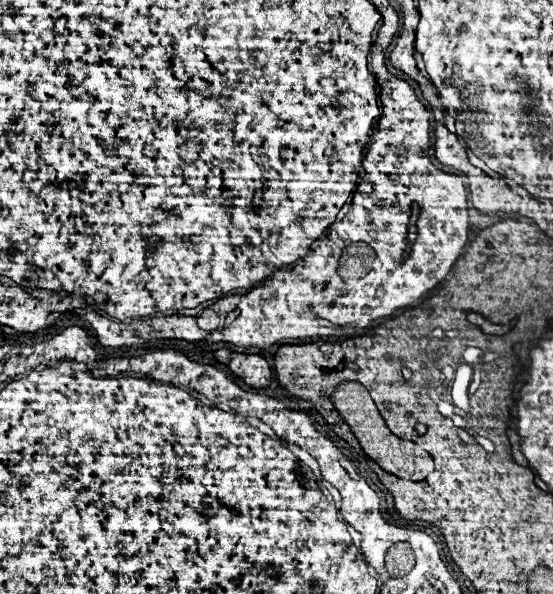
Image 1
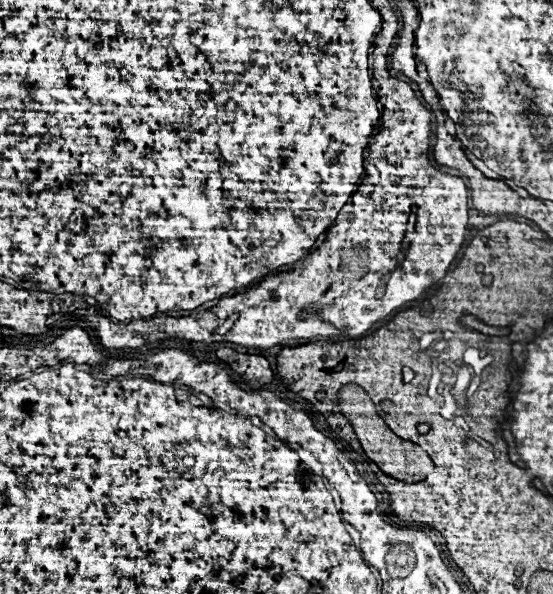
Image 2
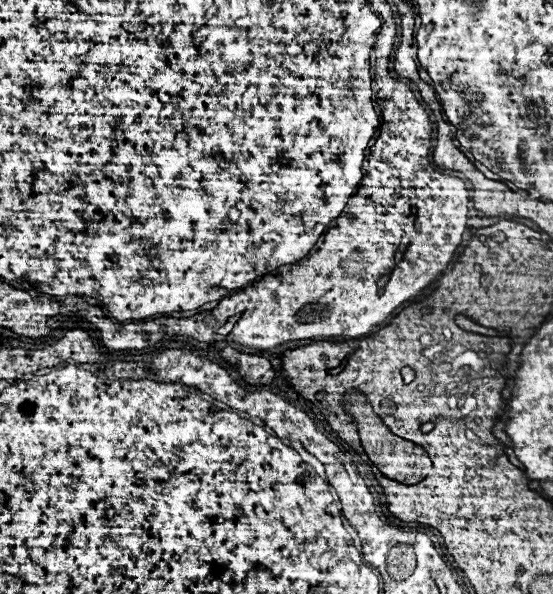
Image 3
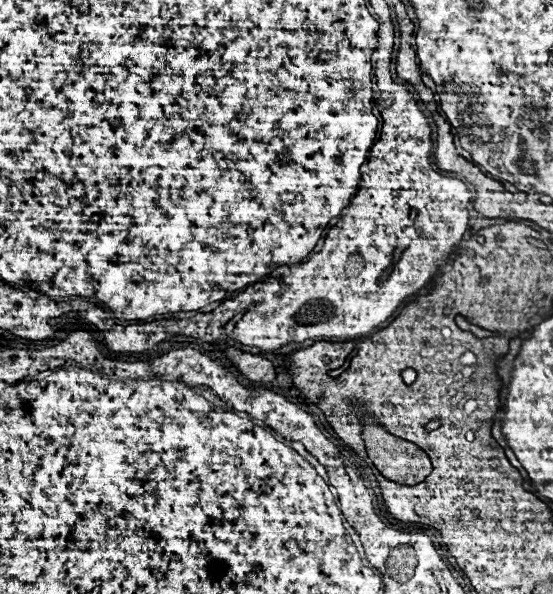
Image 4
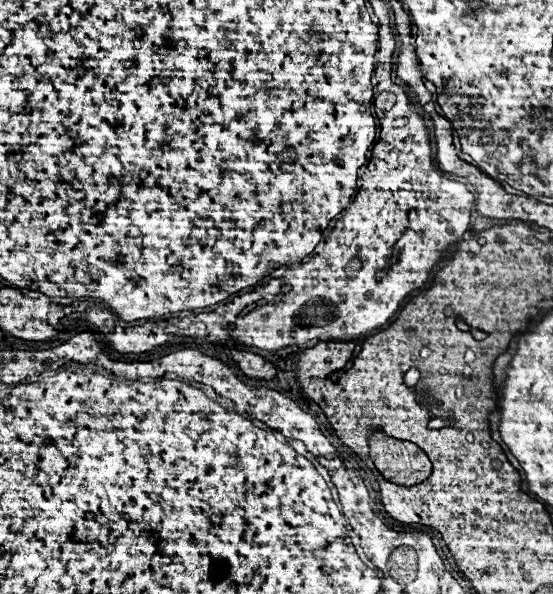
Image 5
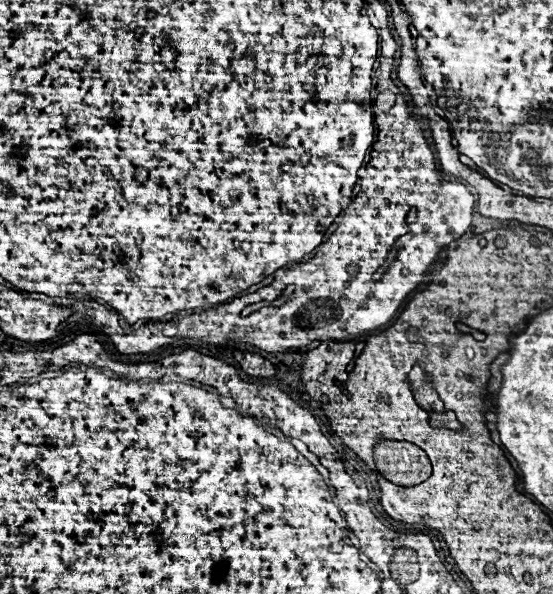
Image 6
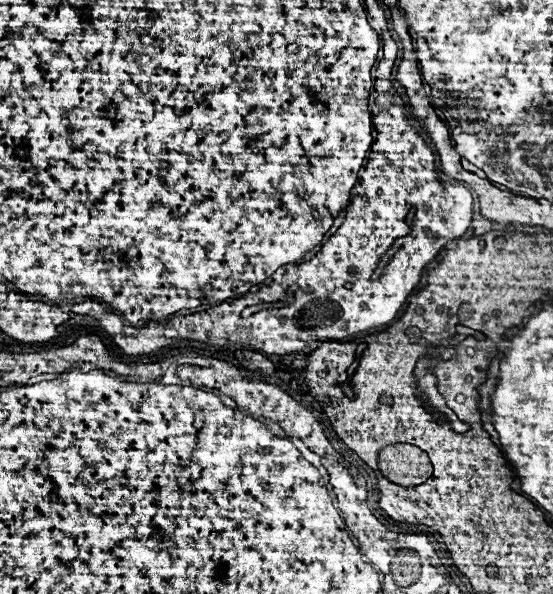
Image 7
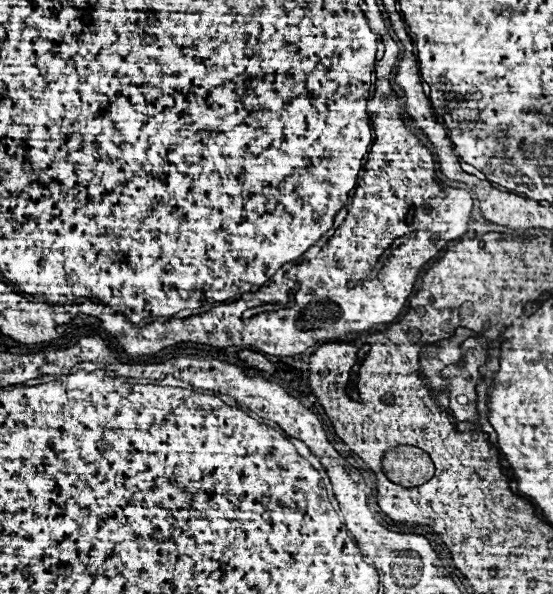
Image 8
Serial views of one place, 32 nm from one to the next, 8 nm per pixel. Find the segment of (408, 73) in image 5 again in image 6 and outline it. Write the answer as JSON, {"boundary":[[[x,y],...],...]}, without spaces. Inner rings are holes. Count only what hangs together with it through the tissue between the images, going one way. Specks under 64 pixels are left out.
{"boundary":[[[400,56],[396,74],[398,74],[398,80],[402,80],[406,88],[414,88],[416,84],[422,84],[422,74],[420,74],[416,56]]]}

